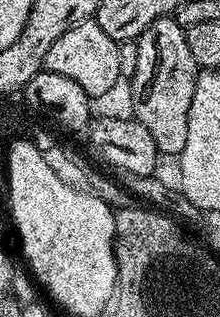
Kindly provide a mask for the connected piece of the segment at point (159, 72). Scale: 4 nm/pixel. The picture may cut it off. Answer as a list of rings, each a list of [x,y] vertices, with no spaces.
[[[176,17],[157,18],[155,24],[147,24],[147,28],[135,39],[138,46],[134,74],[130,88],[133,93],[132,117],[147,132],[151,132],[151,140],[155,140],[158,151],[162,155],[180,156],[187,144],[187,112],[191,112],[191,96],[195,96],[195,84],[199,67],[195,56],[191,56],[191,48],[187,48],[185,27],[177,23]]]

